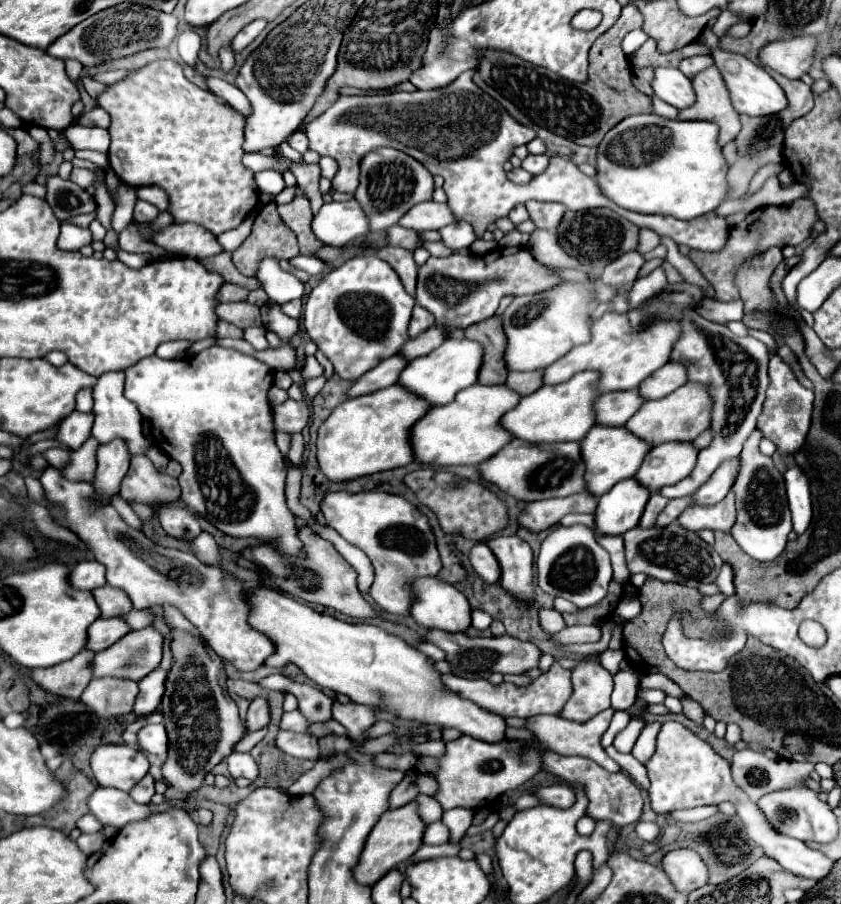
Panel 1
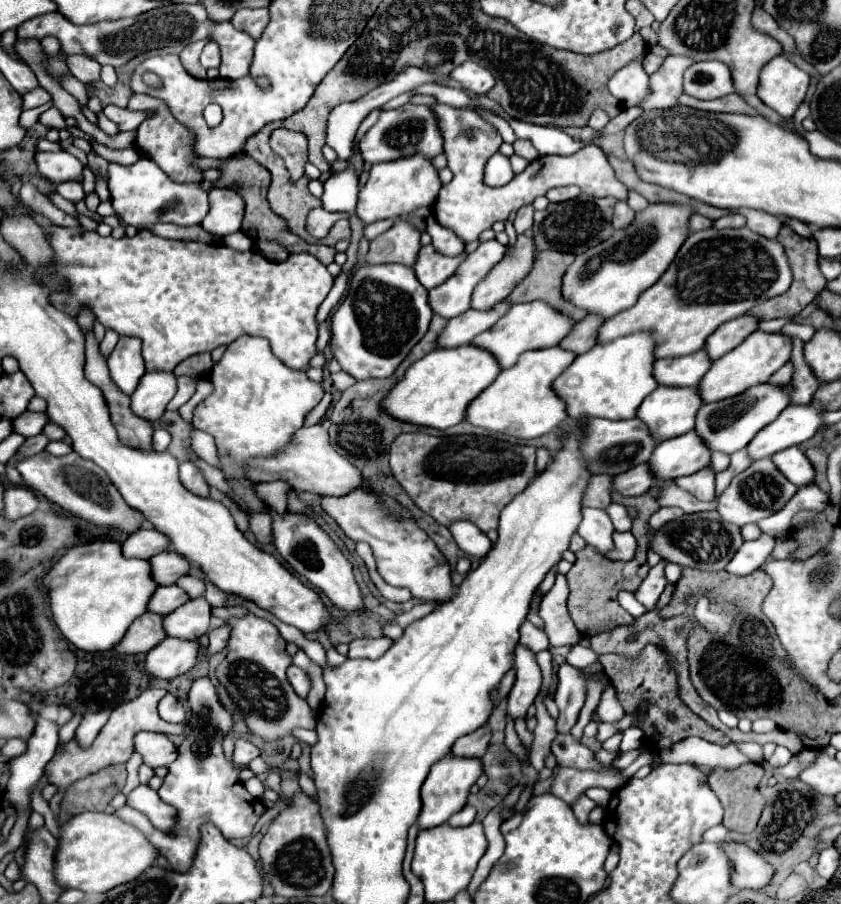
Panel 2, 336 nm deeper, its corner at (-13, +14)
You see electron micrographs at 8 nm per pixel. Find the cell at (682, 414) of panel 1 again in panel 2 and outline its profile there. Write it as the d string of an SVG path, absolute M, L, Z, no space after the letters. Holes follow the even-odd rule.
M756 331L748 339L744 339L736 349L726 353L724 357L716 359L710 367L710 371L702 377L698 391L706 403L722 401L728 397L734 397L738 393L744 393L744 389L766 383L772 373L776 373L784 363L788 363L792 353L792 337L784 333L766 333Z

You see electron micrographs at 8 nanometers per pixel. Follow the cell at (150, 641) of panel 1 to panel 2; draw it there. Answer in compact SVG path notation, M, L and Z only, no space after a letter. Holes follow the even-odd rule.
M204 597L190 599L186 605L178 607L164 617L164 629L170 637L180 639L200 639L208 633L212 605Z

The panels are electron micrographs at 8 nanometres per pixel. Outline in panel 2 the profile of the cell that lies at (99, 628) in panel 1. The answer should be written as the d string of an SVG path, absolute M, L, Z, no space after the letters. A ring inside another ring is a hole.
M168 585L168 587L158 587L156 593L150 599L148 611L150 613L158 613L158 615L168 615L174 609L178 609L180 605L184 605L186 601L190 601L188 593L184 589L180 589L178 585Z

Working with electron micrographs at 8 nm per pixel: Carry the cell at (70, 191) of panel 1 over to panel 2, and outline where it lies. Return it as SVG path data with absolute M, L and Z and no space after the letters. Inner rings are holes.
M36 149L34 161L36 161L38 173L52 183L82 181L82 163L68 151L46 153L46 151Z

